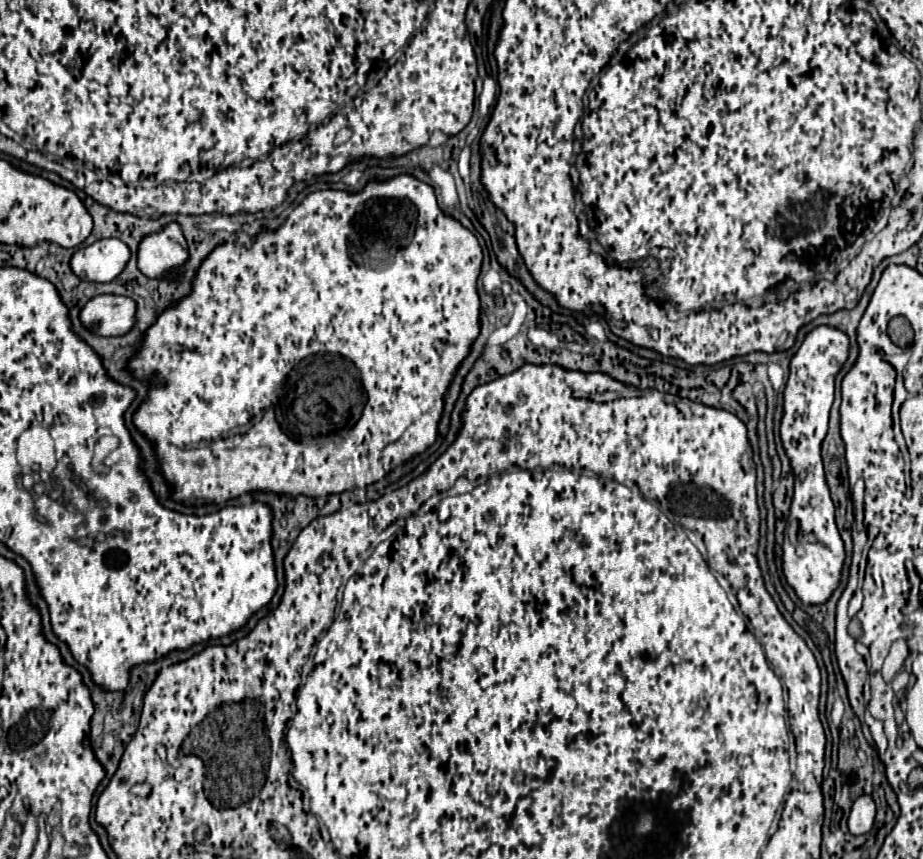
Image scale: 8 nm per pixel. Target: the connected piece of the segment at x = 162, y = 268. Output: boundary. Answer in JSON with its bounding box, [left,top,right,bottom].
[137,221,187,277]

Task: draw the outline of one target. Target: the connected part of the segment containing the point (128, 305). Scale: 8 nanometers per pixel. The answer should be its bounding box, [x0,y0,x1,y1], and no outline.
[79,295,135,335]

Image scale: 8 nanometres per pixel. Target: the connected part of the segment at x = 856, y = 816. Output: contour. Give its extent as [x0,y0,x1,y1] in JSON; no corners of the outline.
[849,795,877,835]

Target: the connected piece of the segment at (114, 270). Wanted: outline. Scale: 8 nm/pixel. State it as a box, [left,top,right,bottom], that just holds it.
[69,239,129,283]

